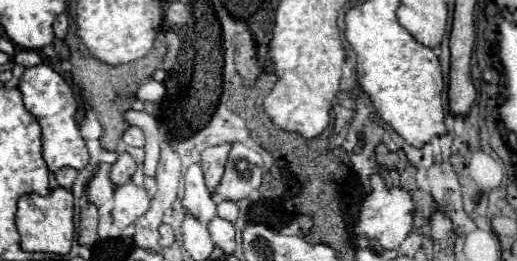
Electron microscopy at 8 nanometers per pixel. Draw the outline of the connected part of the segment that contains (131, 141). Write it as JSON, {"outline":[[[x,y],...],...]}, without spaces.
{"outline":[[[129,126],[129,128],[123,132],[121,140],[123,140],[127,146],[145,146],[143,132],[141,132],[141,128],[137,128],[137,126]]]}

